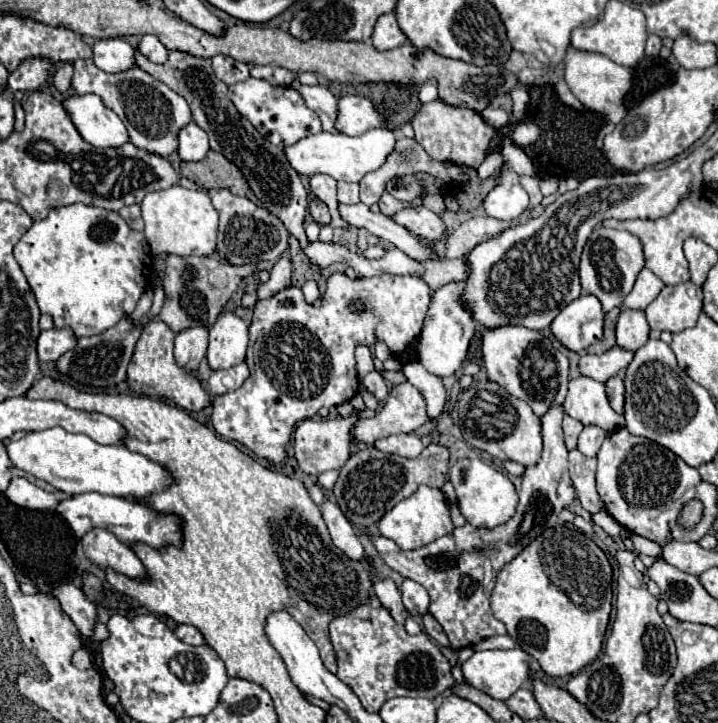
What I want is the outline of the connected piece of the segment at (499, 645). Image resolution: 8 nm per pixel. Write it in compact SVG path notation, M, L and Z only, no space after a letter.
M496 635L496 637L484 639L480 643L480 649L514 649L514 641L508 635Z

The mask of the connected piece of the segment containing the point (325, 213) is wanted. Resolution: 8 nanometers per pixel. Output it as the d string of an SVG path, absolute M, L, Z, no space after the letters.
M312 199L308 207L310 207L310 215L314 217L316 223L320 223L320 225L328 225L330 223L330 211L328 211L328 207L326 207L324 201Z

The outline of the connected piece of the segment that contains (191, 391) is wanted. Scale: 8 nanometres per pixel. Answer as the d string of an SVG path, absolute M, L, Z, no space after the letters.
M148 321L142 329L142 335L136 343L134 355L128 363L126 371L126 381L130 391L136 395L146 395L146 397L164 397L164 399L174 399L176 405L180 405L186 411L202 411L210 401L208 393L198 381L196 373L188 373L182 367L178 367L172 359L172 345L174 345L174 333L164 321Z

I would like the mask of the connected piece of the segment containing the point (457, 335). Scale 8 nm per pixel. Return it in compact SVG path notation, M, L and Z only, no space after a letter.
M452 281L448 285L444 285L440 291L432 293L432 301L428 307L428 315L426 315L426 323L422 329L422 339L420 339L420 355L418 359L424 361L424 367L430 373L438 373L438 377L448 377L454 375L468 353L468 345L470 339L474 335L474 319L472 315L464 309L464 305L458 301L460 291L464 289L462 281Z

